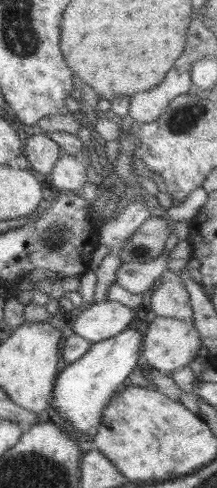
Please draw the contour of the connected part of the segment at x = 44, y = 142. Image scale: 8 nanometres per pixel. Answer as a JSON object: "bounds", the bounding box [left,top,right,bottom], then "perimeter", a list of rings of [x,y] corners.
{"bounds":[23,134,63,175],"perimeter":[[[46,134],[24,138],[23,152],[30,168],[46,175],[50,175],[56,160],[63,155],[58,144]]]}

